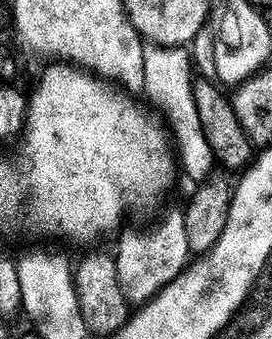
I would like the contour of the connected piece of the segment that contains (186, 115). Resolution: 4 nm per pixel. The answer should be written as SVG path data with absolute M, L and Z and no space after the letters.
M161 48L155 54L148 55L146 60L144 95L157 106L169 124L174 145L176 142L182 155L181 164L186 174L195 184L202 183L214 173L217 161L201 124L196 100L197 88L193 86L193 68L187 60L187 52L182 49Z

